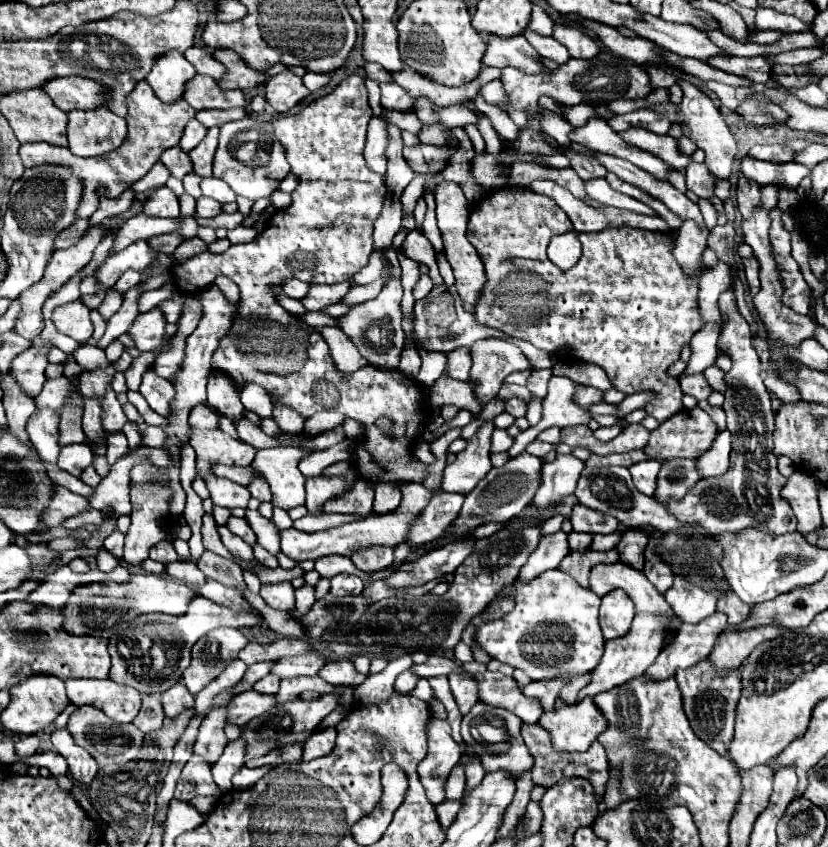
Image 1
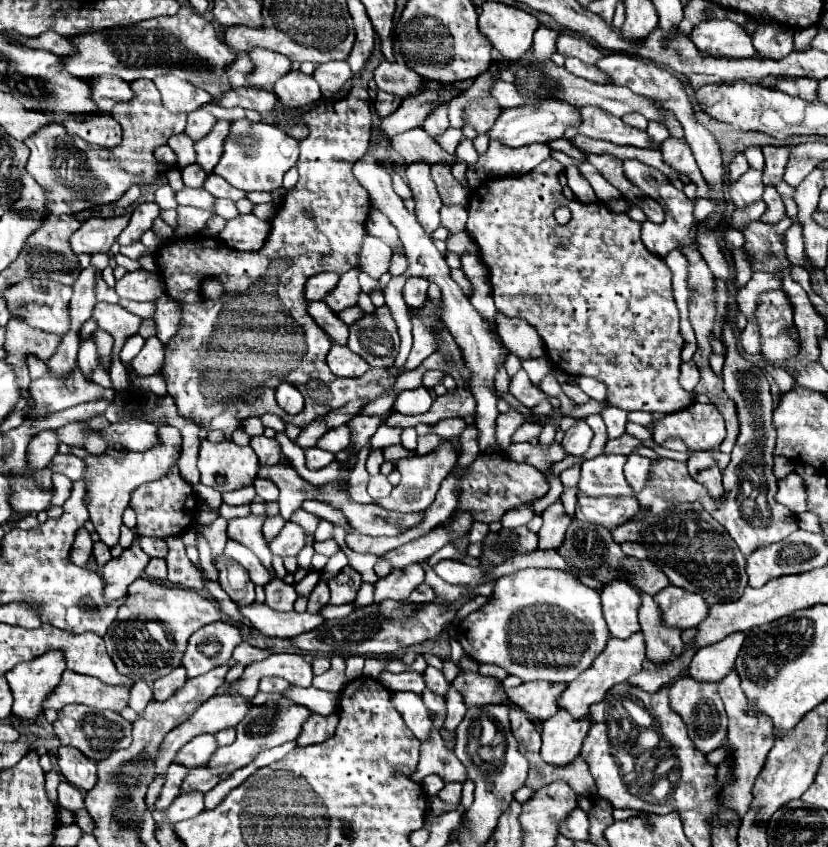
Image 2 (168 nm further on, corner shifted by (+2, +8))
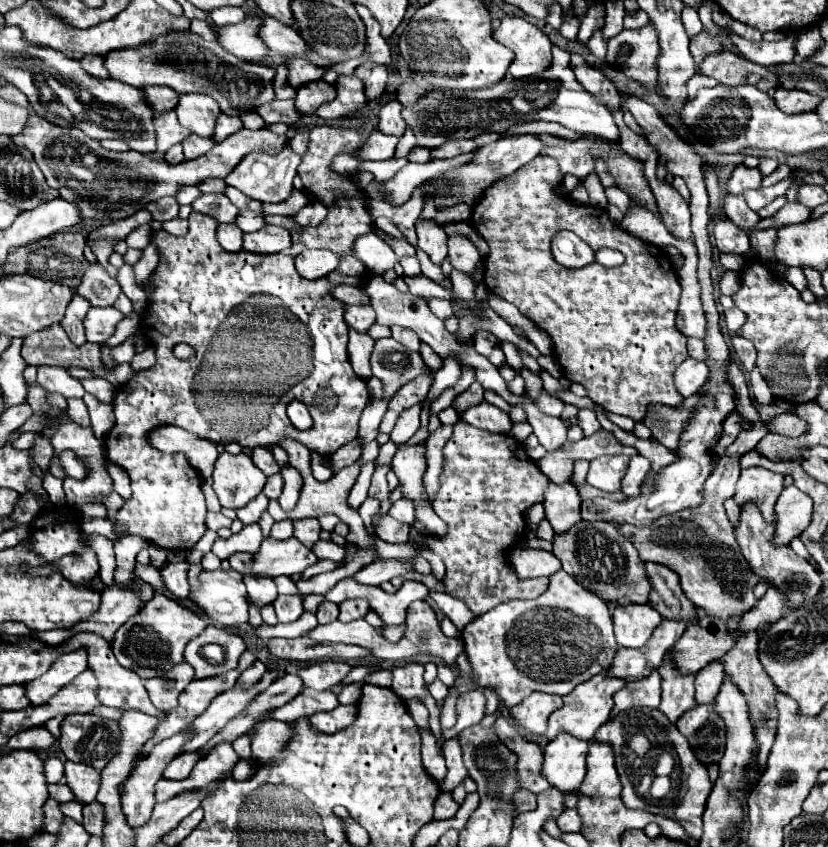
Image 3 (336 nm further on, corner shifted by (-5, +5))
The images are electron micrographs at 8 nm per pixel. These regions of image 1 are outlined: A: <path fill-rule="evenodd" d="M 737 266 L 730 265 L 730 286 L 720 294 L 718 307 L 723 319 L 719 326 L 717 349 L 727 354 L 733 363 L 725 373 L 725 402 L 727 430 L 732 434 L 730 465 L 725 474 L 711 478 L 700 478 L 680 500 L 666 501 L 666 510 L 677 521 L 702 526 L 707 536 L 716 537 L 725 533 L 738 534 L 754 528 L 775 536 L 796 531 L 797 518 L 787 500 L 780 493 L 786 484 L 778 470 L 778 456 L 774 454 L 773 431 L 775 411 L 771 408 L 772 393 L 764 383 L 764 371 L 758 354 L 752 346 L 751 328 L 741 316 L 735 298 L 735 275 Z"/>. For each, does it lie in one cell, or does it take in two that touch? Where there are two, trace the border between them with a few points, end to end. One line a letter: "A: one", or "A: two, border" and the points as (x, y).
A: one

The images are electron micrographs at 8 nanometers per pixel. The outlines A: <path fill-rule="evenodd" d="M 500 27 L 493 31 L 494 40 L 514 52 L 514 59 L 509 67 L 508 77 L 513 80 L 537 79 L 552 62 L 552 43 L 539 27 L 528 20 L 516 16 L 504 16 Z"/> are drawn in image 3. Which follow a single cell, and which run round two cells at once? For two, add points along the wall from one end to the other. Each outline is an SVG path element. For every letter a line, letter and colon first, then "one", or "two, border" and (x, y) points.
A: one

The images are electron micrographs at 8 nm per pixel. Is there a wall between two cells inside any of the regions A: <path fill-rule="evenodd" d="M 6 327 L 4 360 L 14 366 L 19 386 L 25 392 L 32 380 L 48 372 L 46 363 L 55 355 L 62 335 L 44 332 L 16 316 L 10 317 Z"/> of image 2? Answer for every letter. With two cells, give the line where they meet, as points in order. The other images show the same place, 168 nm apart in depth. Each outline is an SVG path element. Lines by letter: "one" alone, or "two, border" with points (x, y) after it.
A: two, border (46, 362), (31, 352), (27, 355), (25, 359), (26, 367), (31, 380)

